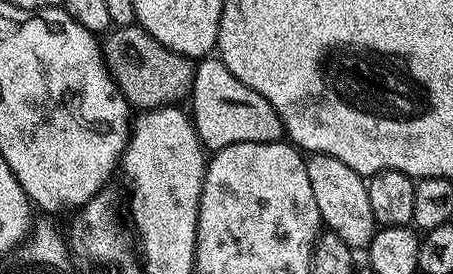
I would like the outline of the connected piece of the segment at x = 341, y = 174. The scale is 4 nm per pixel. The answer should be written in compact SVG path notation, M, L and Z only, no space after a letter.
M321 152L307 157L306 174L310 178L310 190L314 190L314 202L318 202L318 214L323 227L338 234L346 246L353 250L367 249L373 234L378 230L374 210L370 210L370 194L365 177L360 176L346 162Z

